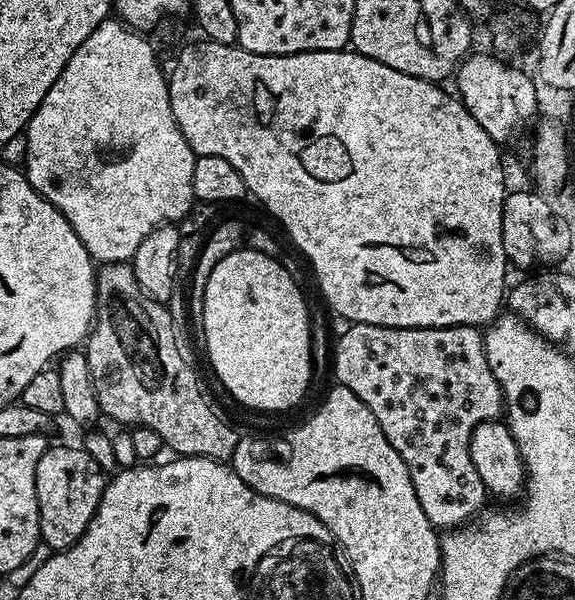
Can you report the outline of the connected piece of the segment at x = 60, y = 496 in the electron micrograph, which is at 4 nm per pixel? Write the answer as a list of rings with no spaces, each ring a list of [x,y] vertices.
[[[52,444],[37,459],[35,472],[35,490],[39,508],[39,536],[52,551],[70,549],[85,535],[101,495],[107,486],[108,478],[103,469],[97,467],[97,459],[89,455],[82,447],[75,449],[71,445]]]

